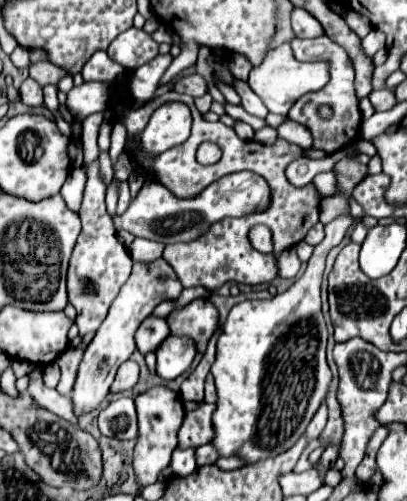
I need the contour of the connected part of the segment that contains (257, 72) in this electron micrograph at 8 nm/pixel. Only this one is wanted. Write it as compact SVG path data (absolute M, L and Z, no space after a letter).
M283 43L275 49L269 49L263 63L253 67L249 73L249 85L251 89L261 97L261 101L265 103L265 107L271 113L279 113L279 115L287 115L291 105L309 91L317 91L321 89L325 83L329 81L329 73L327 73L327 63L301 63L293 57L291 45Z

